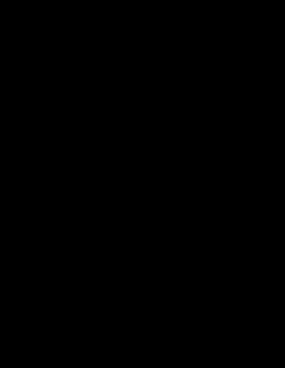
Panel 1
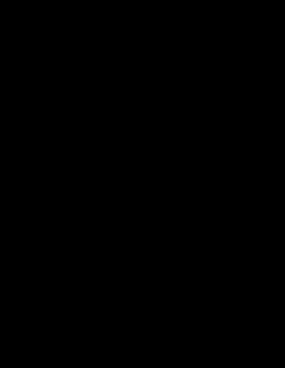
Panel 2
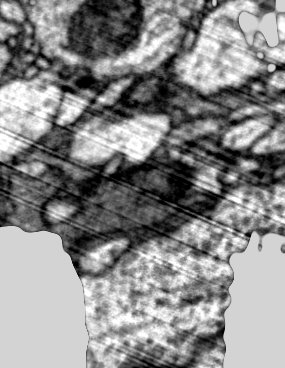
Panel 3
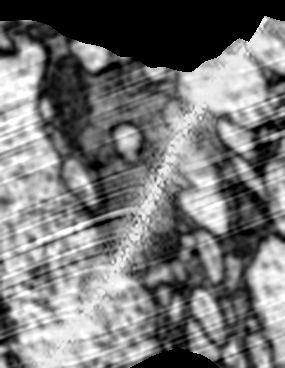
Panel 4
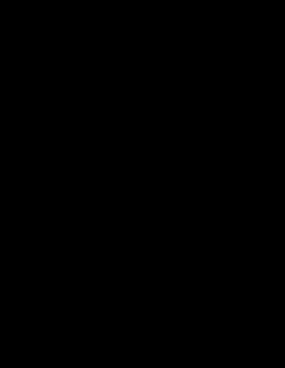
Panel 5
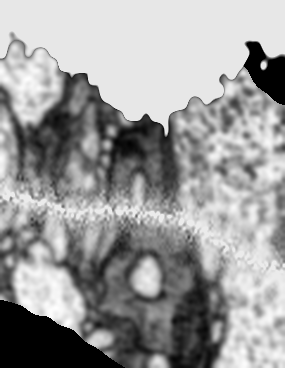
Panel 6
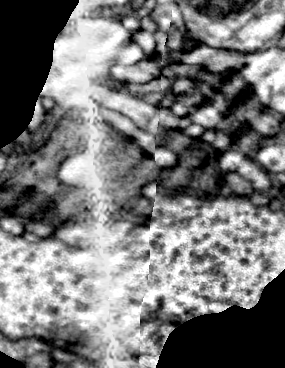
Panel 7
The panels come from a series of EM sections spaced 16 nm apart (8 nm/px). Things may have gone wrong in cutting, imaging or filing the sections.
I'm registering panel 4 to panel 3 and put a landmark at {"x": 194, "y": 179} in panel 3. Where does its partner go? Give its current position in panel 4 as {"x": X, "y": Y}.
{"x": 162, "y": 259}

